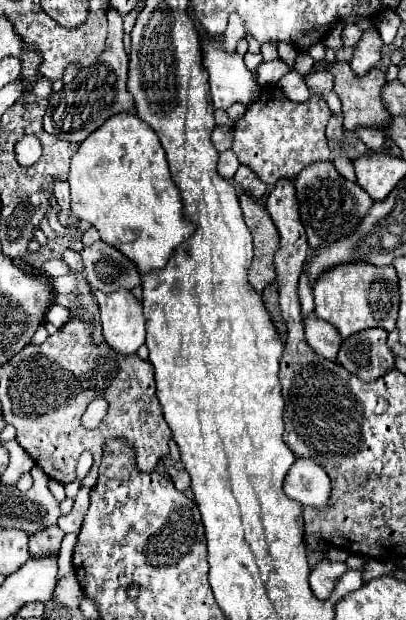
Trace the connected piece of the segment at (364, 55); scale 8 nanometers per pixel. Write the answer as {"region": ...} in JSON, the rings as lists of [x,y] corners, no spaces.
{"region":[[[377,30],[363,32],[363,38],[355,46],[353,60],[351,60],[351,68],[357,76],[365,76],[379,62],[381,46],[383,46],[383,42],[381,42]]]}

